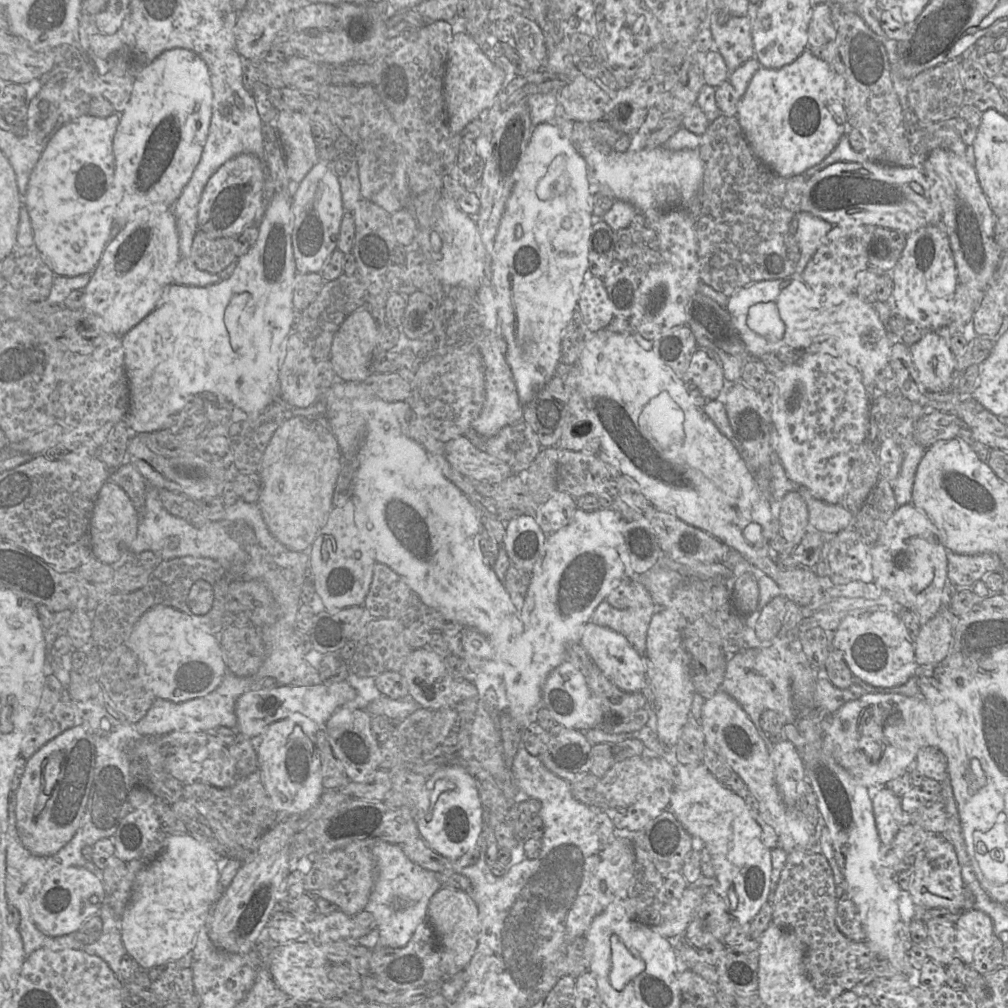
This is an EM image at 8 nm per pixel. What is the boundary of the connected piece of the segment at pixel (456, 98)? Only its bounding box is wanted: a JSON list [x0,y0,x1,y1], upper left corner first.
[444,31,505,134]

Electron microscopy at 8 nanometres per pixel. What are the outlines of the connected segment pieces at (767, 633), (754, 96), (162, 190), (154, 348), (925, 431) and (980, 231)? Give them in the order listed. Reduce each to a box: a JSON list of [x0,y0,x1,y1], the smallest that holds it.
[[754,594,788,641],[737,49,849,177],[113,50,211,224],[122,180,298,436],[913,411,960,449],[923,148,1001,287]]

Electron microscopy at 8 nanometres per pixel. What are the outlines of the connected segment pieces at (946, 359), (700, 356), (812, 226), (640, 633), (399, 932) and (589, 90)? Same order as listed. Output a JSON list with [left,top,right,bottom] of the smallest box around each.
[[908,331,956,392],[690,348,724,401],[795,212,833,275],[590,582,659,657],[364,841,441,948],[557,74,611,121]]

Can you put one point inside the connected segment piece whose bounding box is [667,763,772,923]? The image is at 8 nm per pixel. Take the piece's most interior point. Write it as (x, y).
(717, 816)

